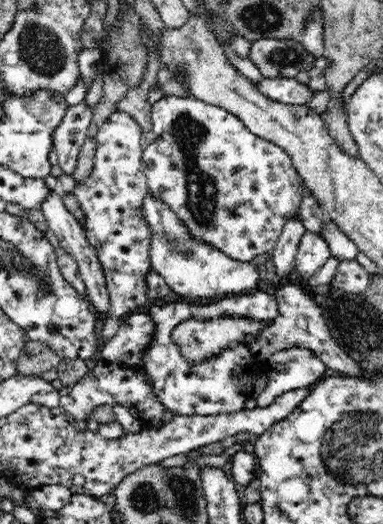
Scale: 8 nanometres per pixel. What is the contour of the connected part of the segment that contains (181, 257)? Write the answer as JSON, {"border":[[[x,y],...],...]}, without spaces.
{"border":[[[149,189],[144,192],[140,203],[141,216],[151,230],[149,248],[150,264],[171,289],[174,297],[193,302],[215,298],[216,295],[240,294],[258,290],[262,276],[257,265],[252,262],[239,262],[227,257],[219,248],[207,245],[198,236],[183,227],[183,222],[177,219],[170,205],[161,198],[155,197]]]}

